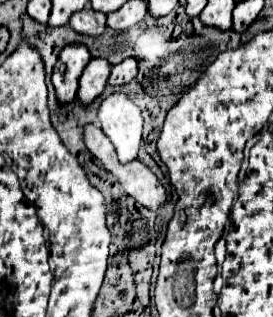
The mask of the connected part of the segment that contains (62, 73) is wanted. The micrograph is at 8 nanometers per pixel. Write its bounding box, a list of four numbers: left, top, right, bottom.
[53,46,91,106]

